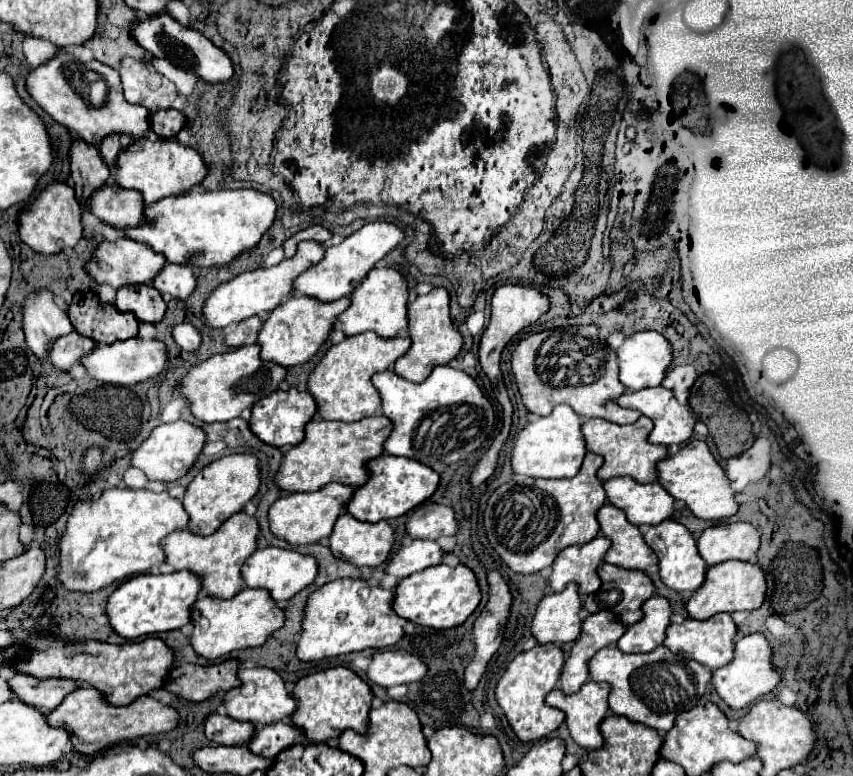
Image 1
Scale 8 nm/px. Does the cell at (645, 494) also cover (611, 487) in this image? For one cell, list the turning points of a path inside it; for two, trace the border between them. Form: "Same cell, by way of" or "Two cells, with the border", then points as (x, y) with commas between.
Same cell, by way of (625, 494)

